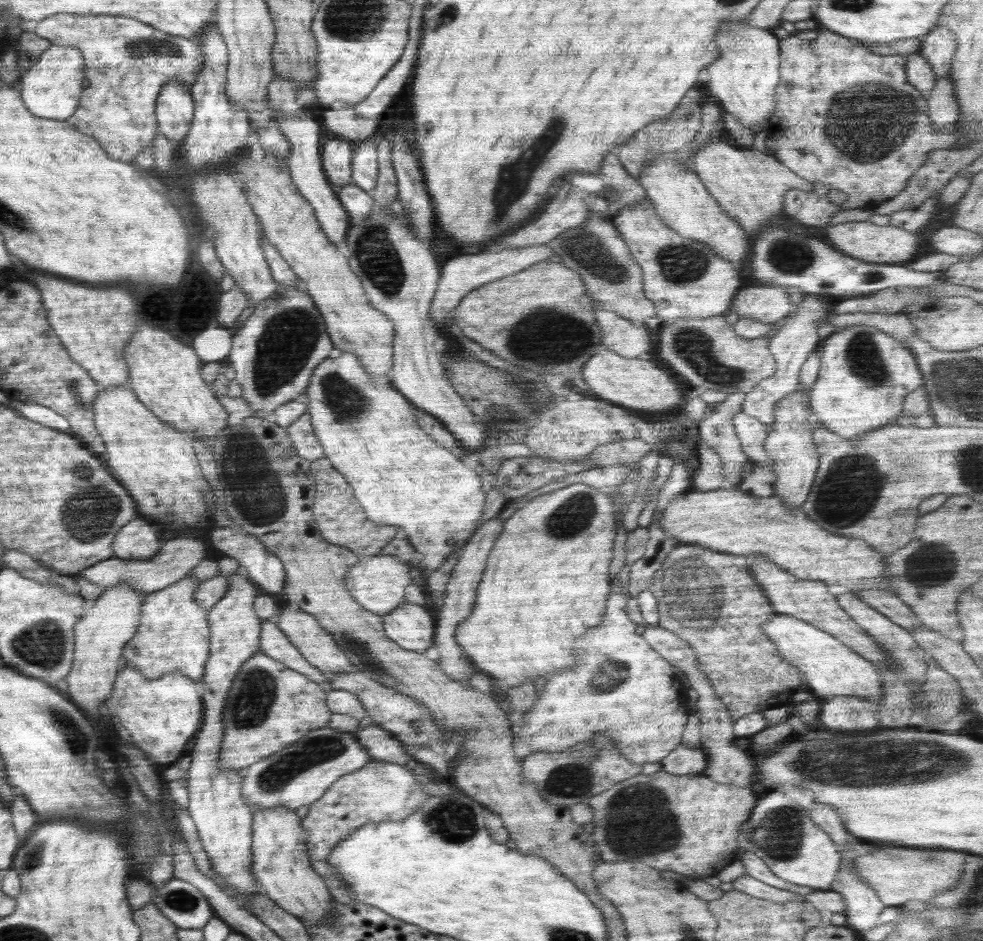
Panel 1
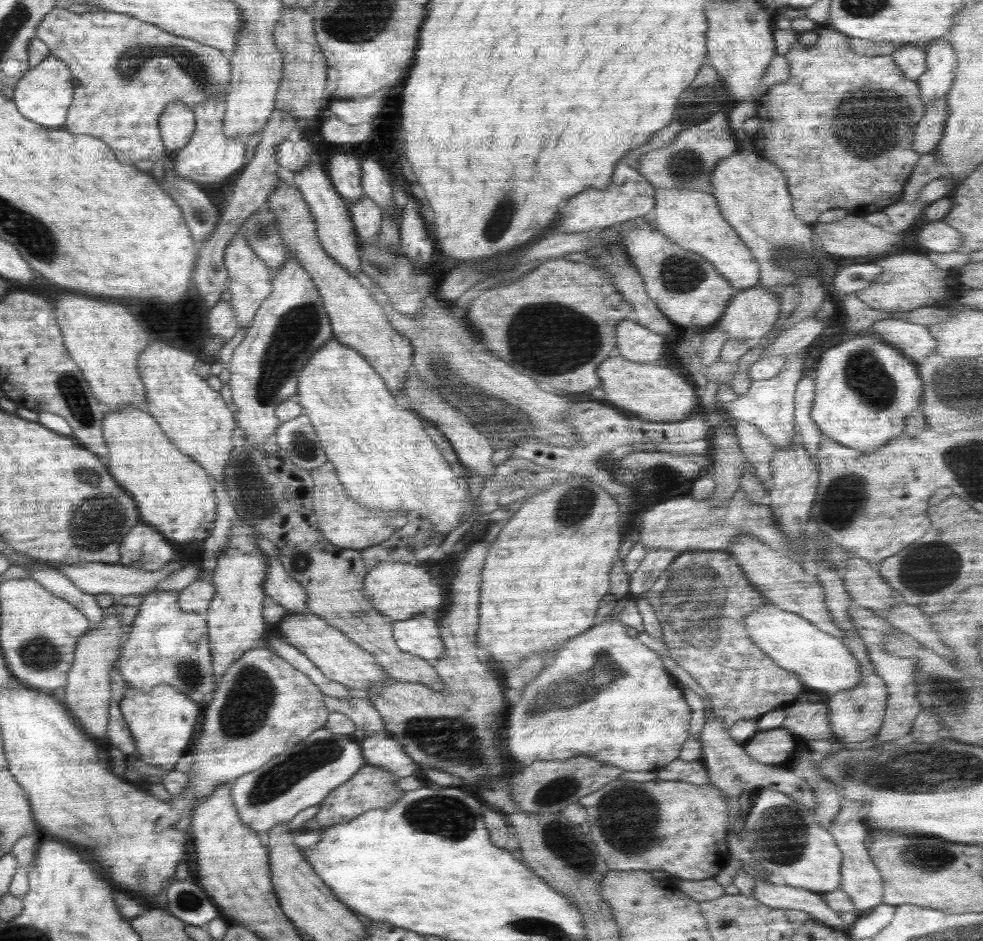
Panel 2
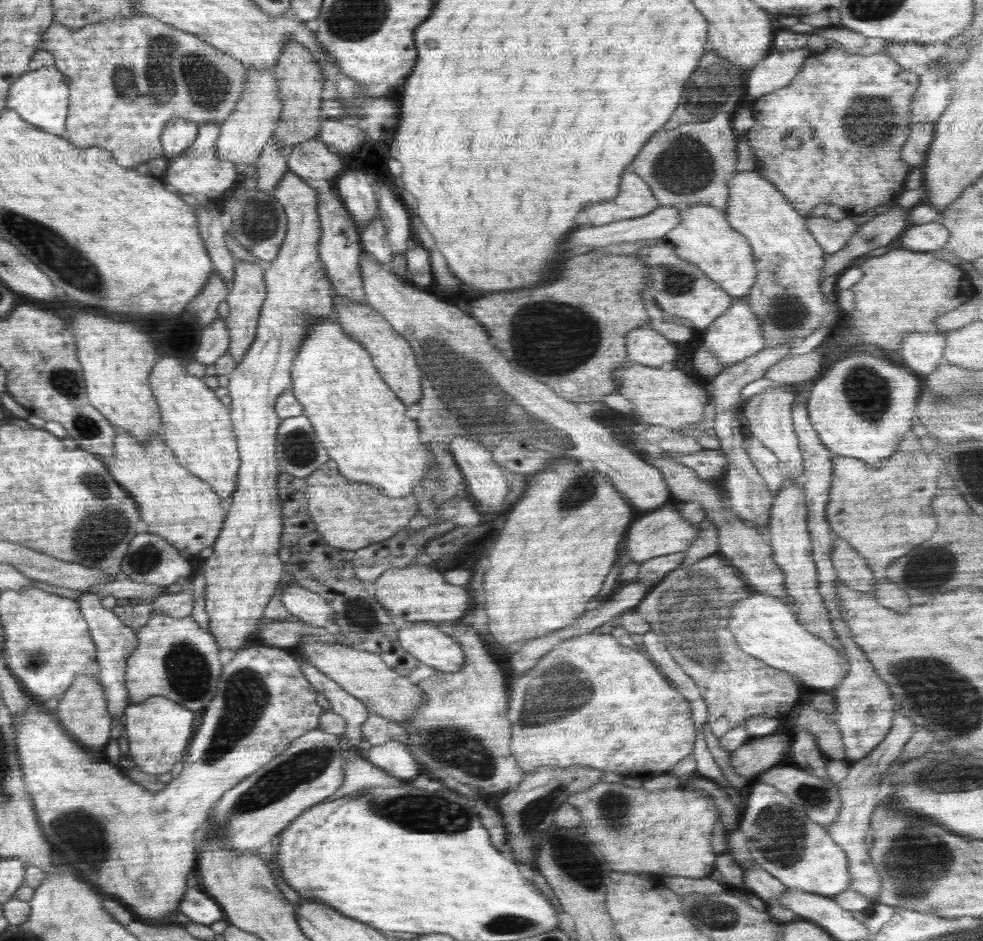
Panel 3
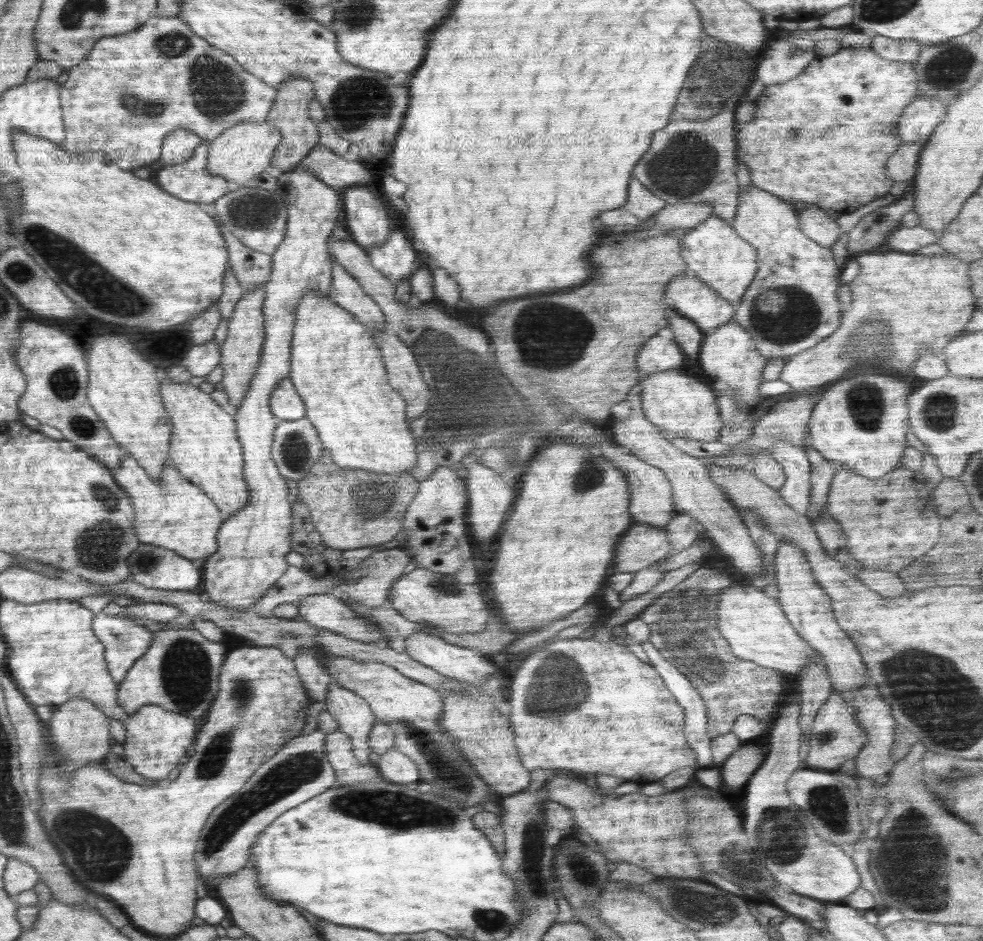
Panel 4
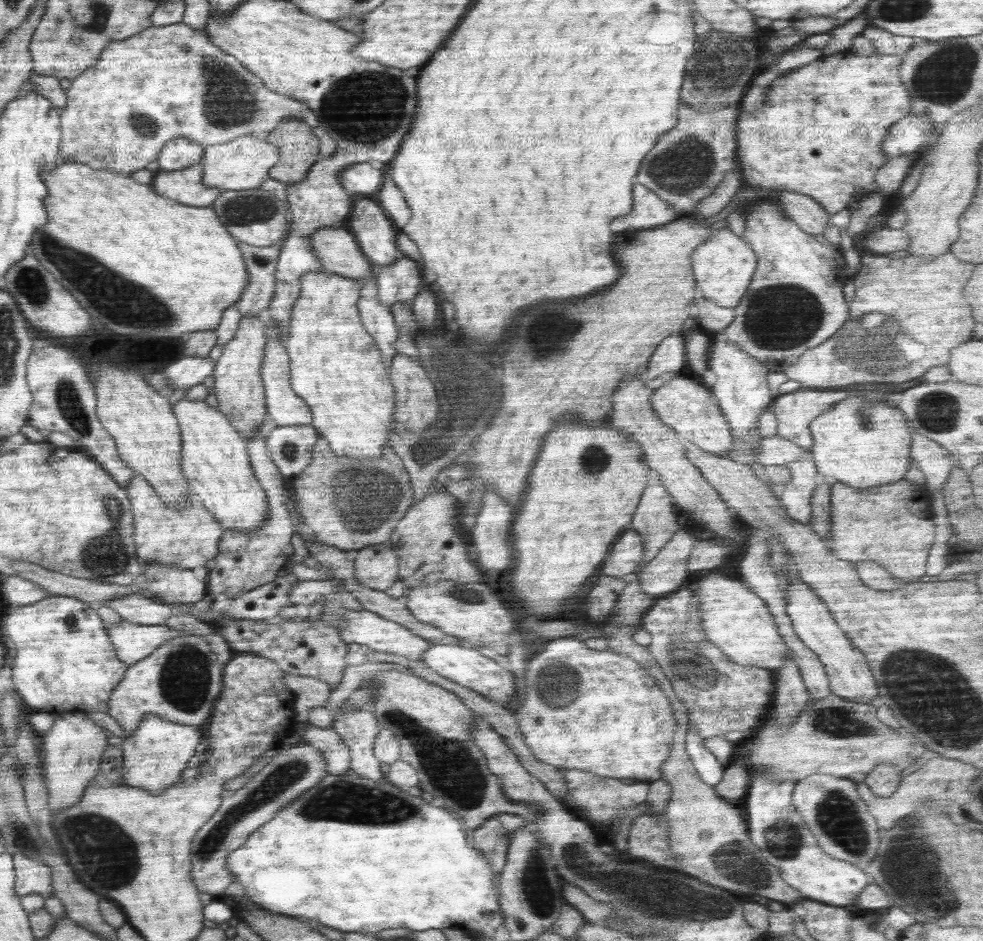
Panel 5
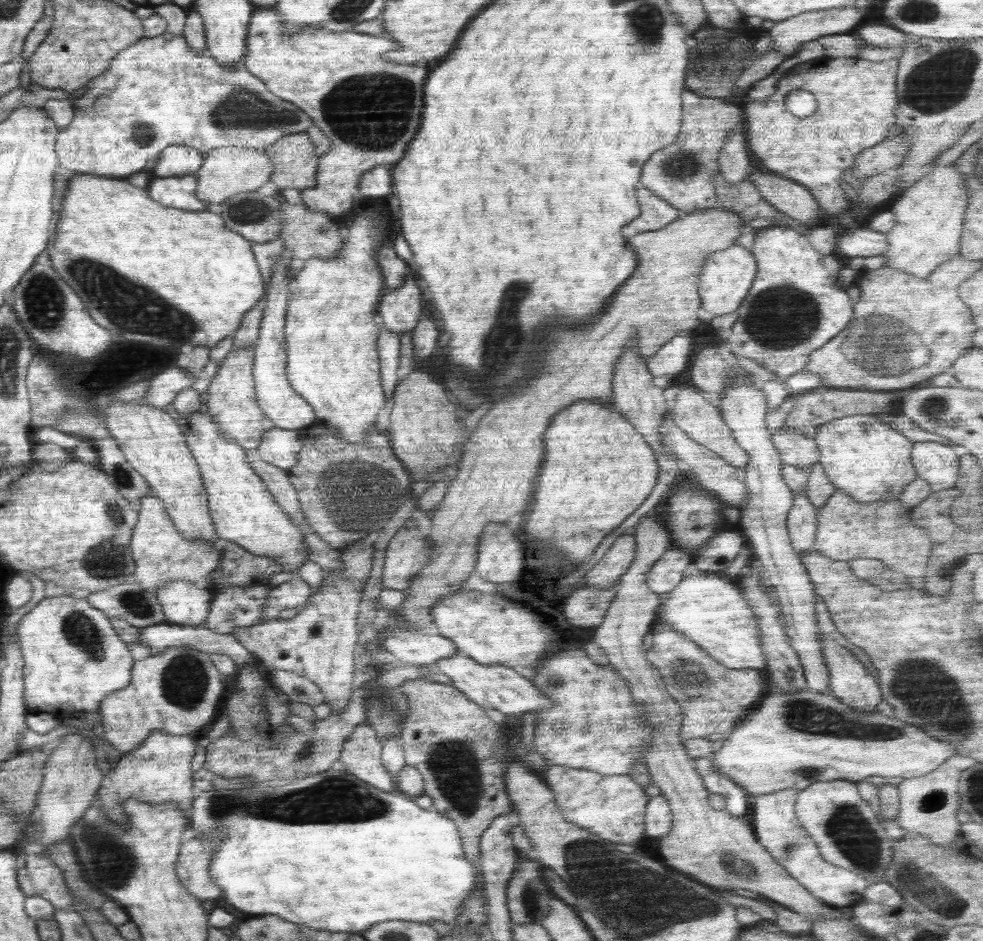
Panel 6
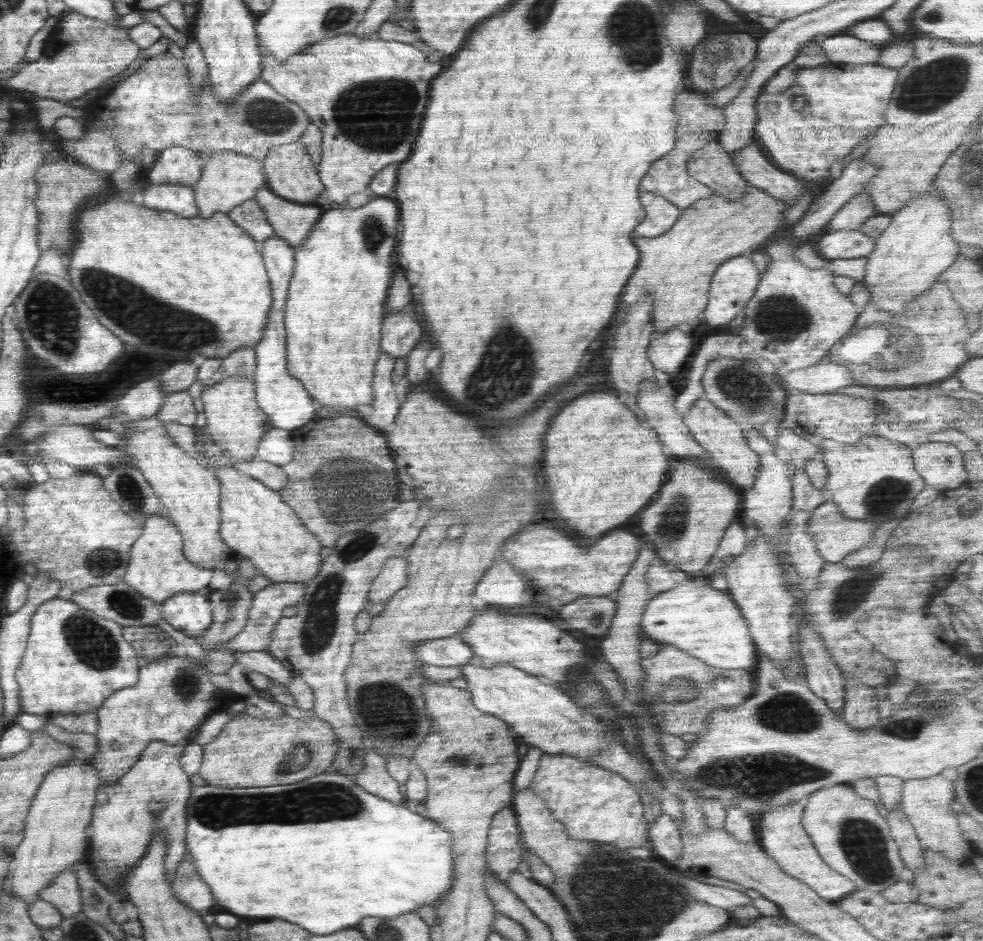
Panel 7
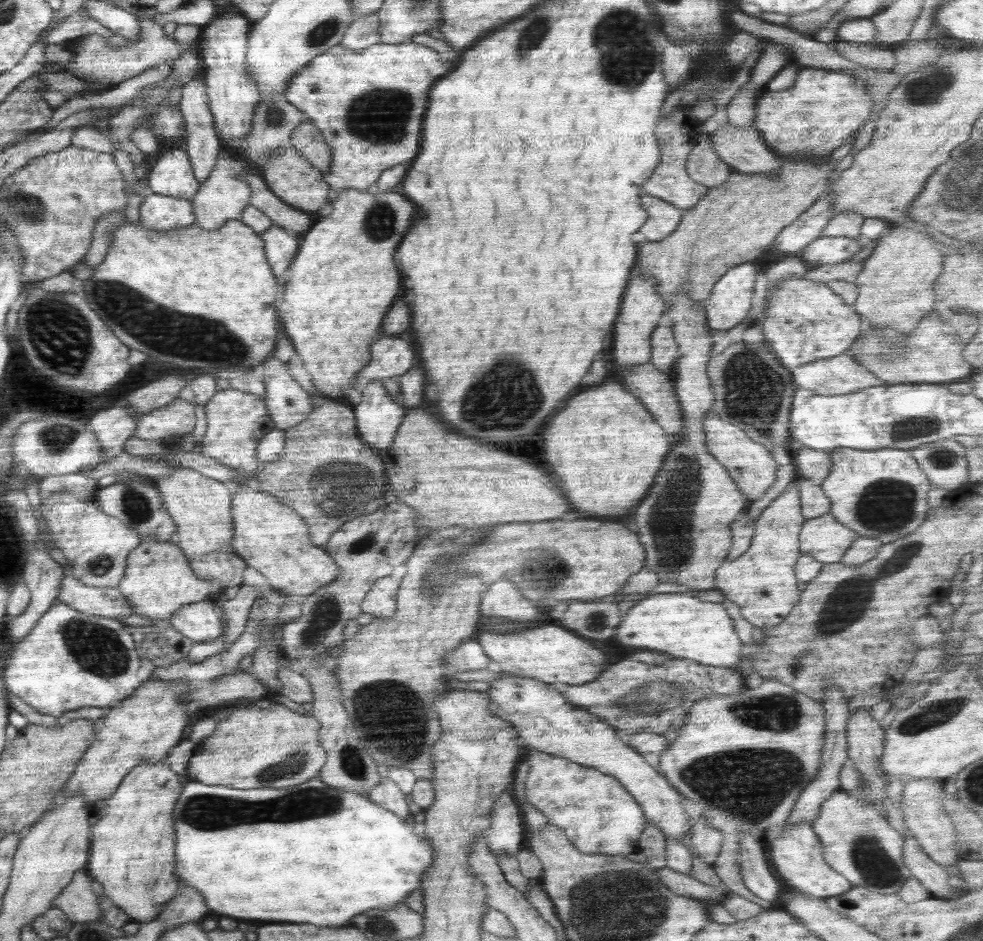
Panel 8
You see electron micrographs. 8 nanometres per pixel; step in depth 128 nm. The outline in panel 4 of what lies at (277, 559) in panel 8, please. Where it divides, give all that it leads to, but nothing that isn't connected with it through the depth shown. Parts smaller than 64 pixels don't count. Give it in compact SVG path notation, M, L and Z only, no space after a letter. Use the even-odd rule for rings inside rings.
M169 378L160 380L160 395L166 412L172 419L172 436L170 436L169 462L178 468L178 472L192 484L196 484L198 488L206 496L210 496L210 500L218 506L223 520L234 516L236 512L240 512L250 499L250 487L244 480L242 470L244 470L244 459L242 445L238 440L238 435L235 433L235 420L233 416L222 409L214 401L210 393L202 392L198 386L190 383L180 382L176 384Z

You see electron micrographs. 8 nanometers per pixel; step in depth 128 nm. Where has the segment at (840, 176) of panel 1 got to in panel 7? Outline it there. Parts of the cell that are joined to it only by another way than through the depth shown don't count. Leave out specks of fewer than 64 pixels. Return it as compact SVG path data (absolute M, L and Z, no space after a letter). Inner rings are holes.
M824 64L799 70L797 76L796 82L780 94L762 92L756 98L754 139L762 144L771 162L783 171L794 174L799 179L828 185L833 180L830 176L832 163L846 160L846 155L854 150L856 144L865 138L872 140L878 127L884 123L884 115L897 83L898 68L886 68L880 64ZM794 98L802 98L808 107L802 111L792 108Z

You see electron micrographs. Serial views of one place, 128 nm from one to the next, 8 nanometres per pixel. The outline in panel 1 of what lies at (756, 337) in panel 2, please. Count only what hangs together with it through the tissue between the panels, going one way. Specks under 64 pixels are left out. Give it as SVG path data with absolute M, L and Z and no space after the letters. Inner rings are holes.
M744 284L731 302L729 315L774 324L795 310L790 295L780 285Z

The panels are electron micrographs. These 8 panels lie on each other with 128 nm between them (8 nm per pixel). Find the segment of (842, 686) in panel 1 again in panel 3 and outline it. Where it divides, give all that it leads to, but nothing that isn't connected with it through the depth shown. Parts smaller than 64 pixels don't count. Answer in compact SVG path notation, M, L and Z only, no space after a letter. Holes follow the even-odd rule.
M752 591L731 608L727 627L742 652L766 662L772 668L796 675L804 688L831 692L846 677L848 664L845 656L830 648L830 644L826 644L822 638L806 632L791 611L790 604L778 597Z

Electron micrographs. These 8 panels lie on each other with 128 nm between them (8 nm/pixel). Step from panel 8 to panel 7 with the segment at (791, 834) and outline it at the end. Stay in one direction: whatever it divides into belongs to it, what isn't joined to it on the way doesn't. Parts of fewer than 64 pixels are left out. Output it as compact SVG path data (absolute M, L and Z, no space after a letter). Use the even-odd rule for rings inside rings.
M808 798L800 799L798 802L794 802L794 804L770 808L765 816L762 816L762 822L760 822L760 834L762 835L760 838L761 846L772 860L778 862L778 866L782 868L786 874L802 881L806 886L814 890L820 898L836 902L844 897L844 895L849 895L856 891L858 886L847 876L830 868L830 866L822 860L822 857L813 846L812 839L801 824L806 802L808 802Z

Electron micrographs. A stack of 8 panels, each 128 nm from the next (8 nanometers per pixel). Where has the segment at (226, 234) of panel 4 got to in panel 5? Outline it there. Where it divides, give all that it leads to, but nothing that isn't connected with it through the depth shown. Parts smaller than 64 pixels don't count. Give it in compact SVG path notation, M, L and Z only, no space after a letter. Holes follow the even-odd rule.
M291 221L286 224L284 240L267 248L251 246L237 240L238 249L249 273L249 282L238 301L241 318L264 317L264 310L268 308L276 289L276 264L282 246L290 234L290 224Z

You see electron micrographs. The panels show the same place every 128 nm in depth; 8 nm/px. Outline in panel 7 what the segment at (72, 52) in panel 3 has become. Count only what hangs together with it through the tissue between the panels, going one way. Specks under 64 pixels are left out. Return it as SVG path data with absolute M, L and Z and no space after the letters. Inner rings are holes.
M169 51L147 57L137 63L131 67L131 71L114 81L108 88L108 93L102 94L96 106L94 103L87 106L88 119L84 111L82 122L86 136L80 140L60 141L62 154L74 155L78 163L98 171L106 171L108 174L118 170L124 159L132 159L136 165L141 166L140 152L143 147L161 151L172 146L180 146L204 156L216 151L234 151L263 160L272 147L298 141L311 123L307 113L298 104L278 94L267 82L260 79L254 80L244 92L240 92L240 96L234 102L220 102L212 92L210 78L206 78L200 92L194 92L185 60L175 58Z

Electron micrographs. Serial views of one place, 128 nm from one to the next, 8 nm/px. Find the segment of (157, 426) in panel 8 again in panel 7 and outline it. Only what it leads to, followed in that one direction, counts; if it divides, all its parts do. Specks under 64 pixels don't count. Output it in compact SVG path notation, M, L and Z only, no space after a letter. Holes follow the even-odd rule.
M182 391L166 395L160 411L155 416L158 416L160 422L178 422L193 427L197 413L194 399L187 391Z

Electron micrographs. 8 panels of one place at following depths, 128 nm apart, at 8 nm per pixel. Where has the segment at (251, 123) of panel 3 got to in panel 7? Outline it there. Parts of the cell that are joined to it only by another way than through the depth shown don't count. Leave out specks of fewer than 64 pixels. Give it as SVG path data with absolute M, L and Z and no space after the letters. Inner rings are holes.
M216 151L208 156L198 182L193 186L195 204L199 210L199 216L202 219L208 219L217 213L230 213L230 210L234 209L236 206L243 204L246 200L254 198L256 191L264 186L267 186L266 174L263 170L261 160L234 151Z

